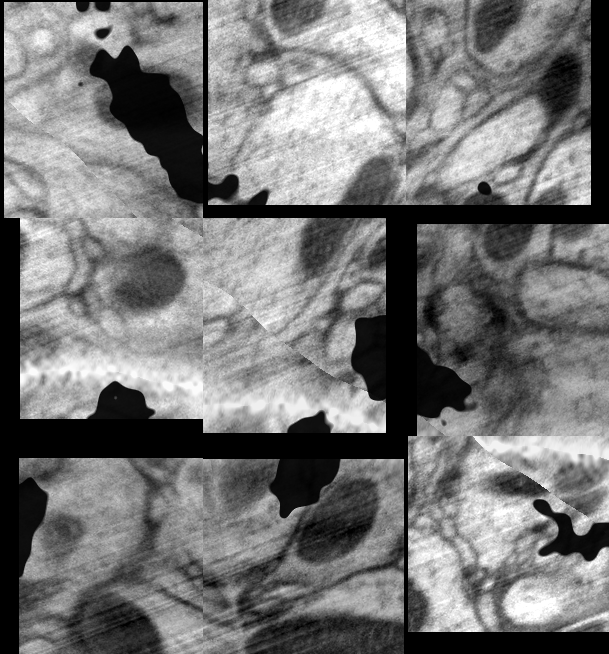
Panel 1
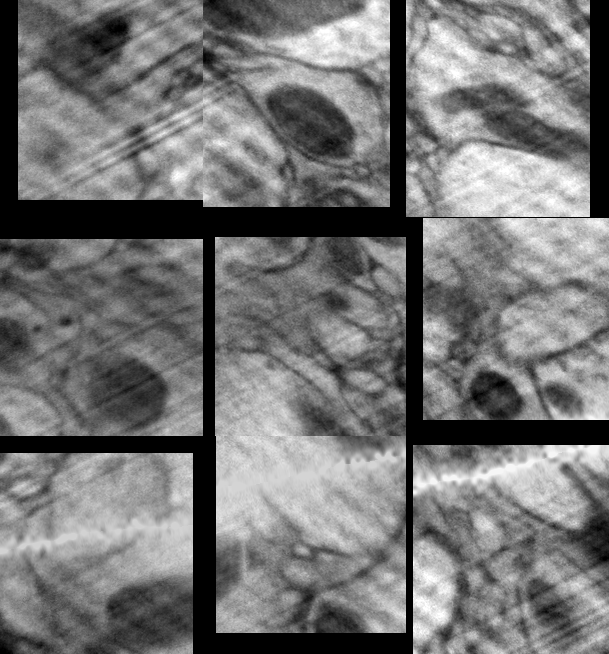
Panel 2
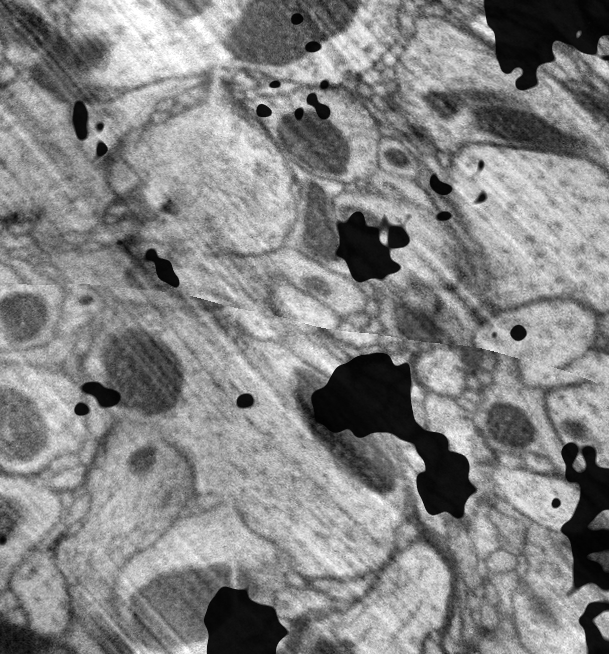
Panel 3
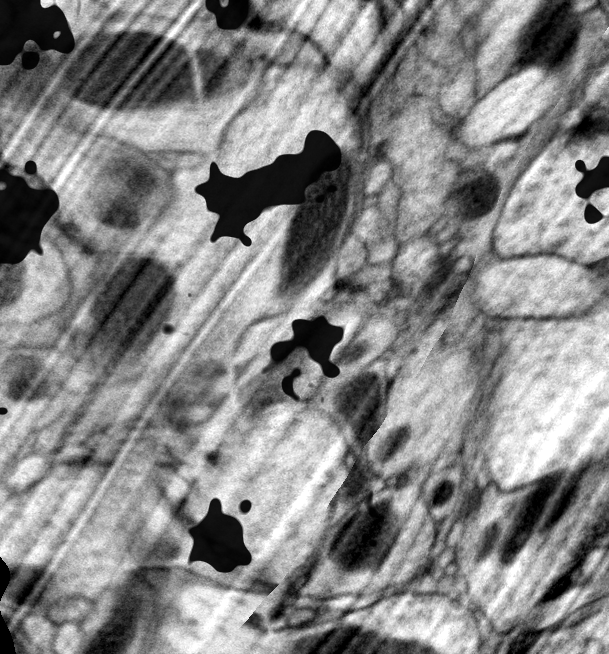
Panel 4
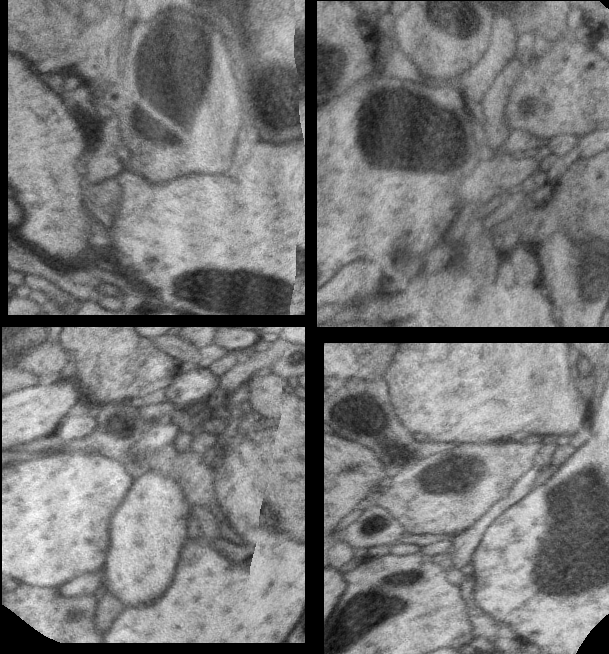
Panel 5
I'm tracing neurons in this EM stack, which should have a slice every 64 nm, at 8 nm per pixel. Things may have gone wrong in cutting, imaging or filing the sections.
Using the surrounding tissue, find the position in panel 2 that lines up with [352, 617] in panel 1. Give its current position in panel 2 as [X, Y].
[310, 25]

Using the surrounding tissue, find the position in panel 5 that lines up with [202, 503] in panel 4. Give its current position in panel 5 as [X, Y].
[527, 305]

